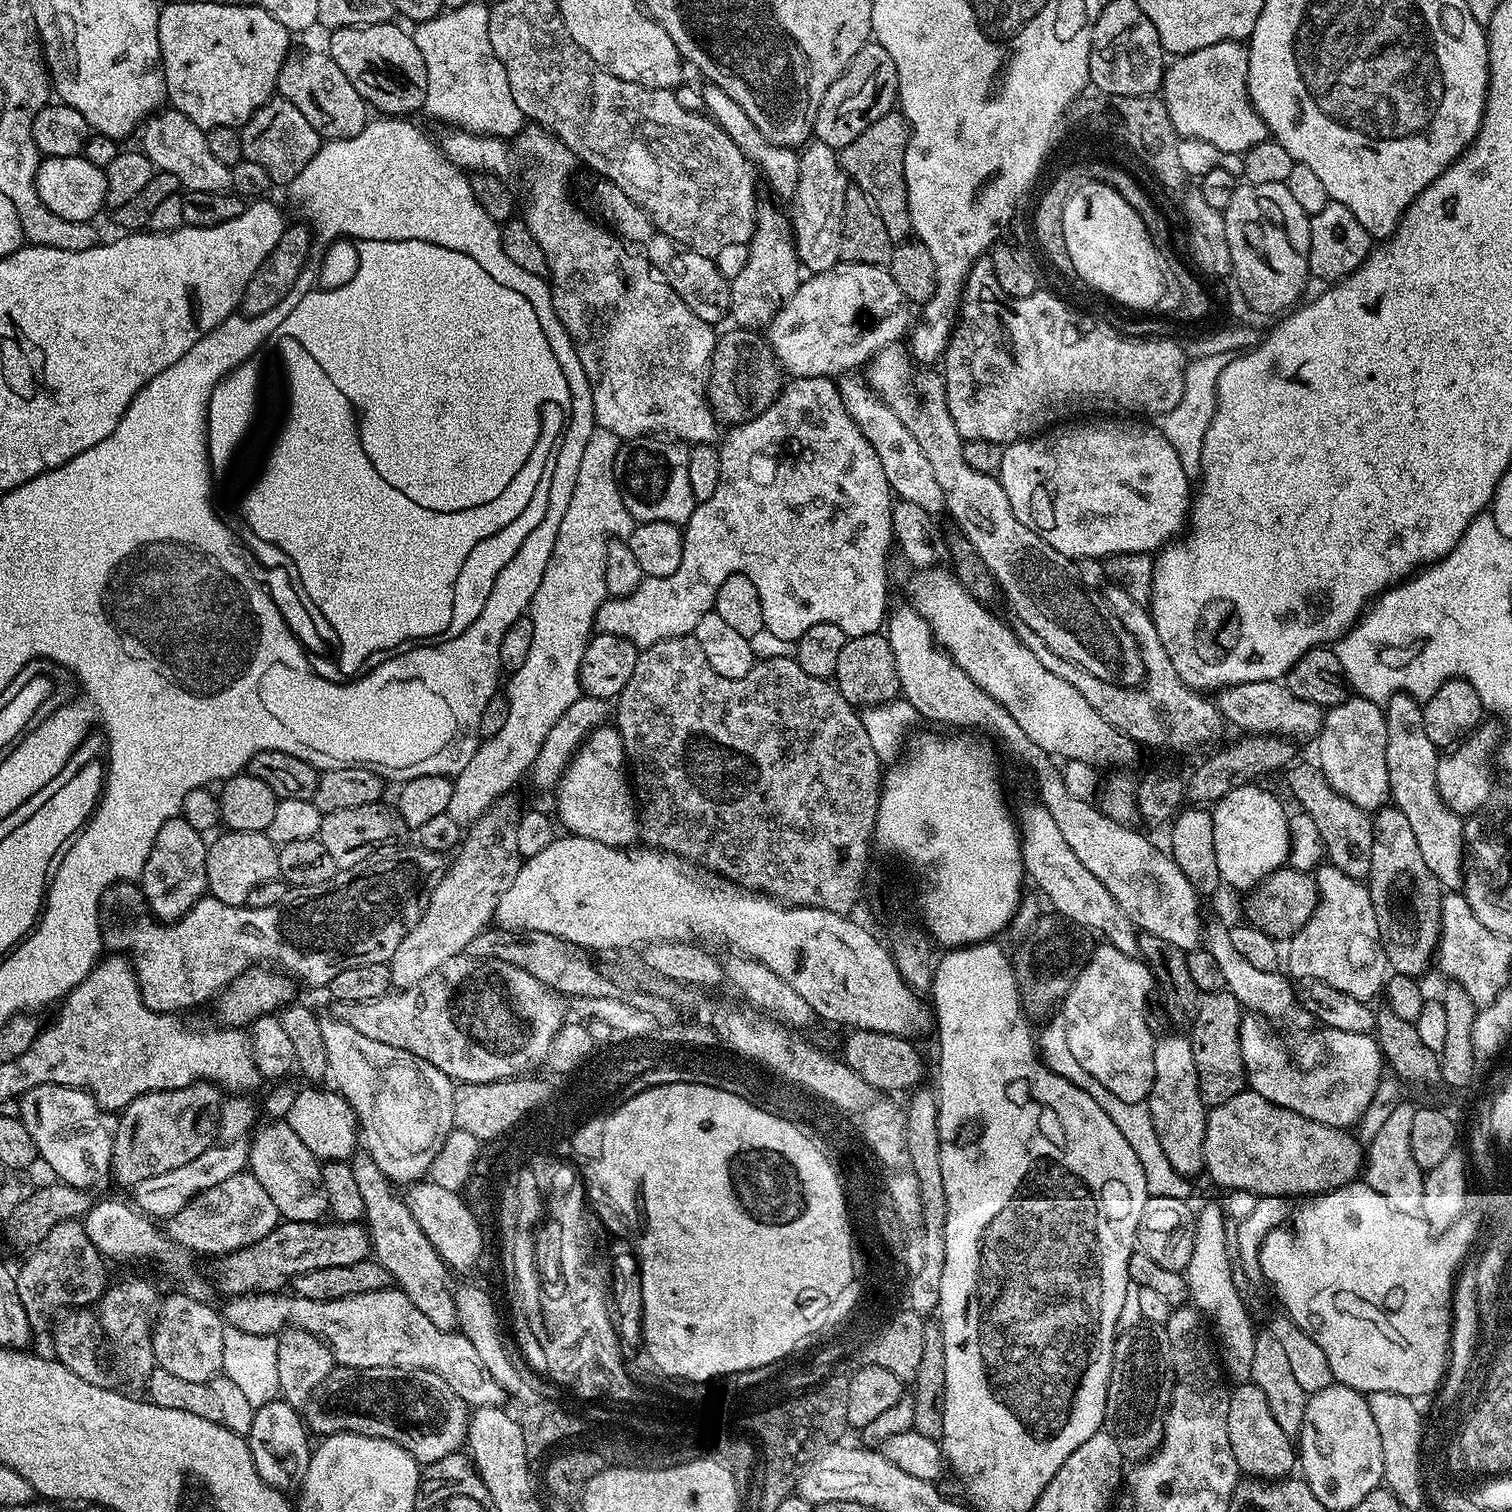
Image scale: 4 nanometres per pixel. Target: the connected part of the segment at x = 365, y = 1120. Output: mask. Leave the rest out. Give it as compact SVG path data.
M321 1019L320 1029L322 1042L326 1042L327 1079L332 1080L331 1087L350 1105L363 1139L364 1136L368 1139L366 1155L374 1162L374 1166L378 1166L378 1170L382 1170L389 1182L408 1186L413 1182L423 1181L432 1171L432 1163L434 1158L438 1158L438 1150L442 1150L446 1138L454 1131L453 1081L436 1066L430 1066L430 1062L406 1050L398 1050L398 1046L374 1042L374 1038L358 1034L354 1026L344 1024L341 1020Z

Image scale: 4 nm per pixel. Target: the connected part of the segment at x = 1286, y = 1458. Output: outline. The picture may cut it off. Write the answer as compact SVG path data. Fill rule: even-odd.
M1251 1382L1238 1384L1231 1389L1228 1401L1230 1450L1234 1450L1234 1462L1238 1462L1241 1473L1260 1482L1285 1479L1291 1473L1288 1471L1297 1467L1298 1452L1293 1437L1288 1436L1286 1430L1278 1426L1274 1414L1270 1414L1270 1402L1266 1402L1266 1394L1262 1394L1262 1390L1258 1390L1258 1386Z

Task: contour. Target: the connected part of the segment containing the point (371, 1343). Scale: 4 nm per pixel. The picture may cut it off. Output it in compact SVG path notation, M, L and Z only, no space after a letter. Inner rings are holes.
M395 1286L326 1302L302 1298L295 1294L258 1292L254 1296L233 1296L225 1304L228 1305L222 1308L222 1316L231 1327L259 1336L276 1336L289 1326L301 1328L303 1332L318 1336L327 1344L332 1352L332 1359L337 1365L346 1368L390 1366L391 1368L430 1370L438 1373L450 1386L450 1390L454 1390L454 1394L458 1394L458 1398L462 1398L469 1406L492 1406L492 1398L496 1396L496 1390L494 1394L486 1394L488 1392L484 1390L486 1374L481 1366L472 1366L472 1362L477 1360L474 1346L470 1346L464 1333L434 1326L434 1322L430 1322L430 1318L426 1318L426 1314L422 1314L422 1310L418 1310L418 1306L414 1306L410 1298L406 1298L406 1294Z

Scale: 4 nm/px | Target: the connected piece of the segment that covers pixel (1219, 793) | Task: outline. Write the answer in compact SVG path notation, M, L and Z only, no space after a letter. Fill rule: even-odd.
M1244 734L1237 744L1224 748L1204 760L1189 776L1184 785L1184 800L1192 806L1215 806L1222 797L1230 794L1238 786L1255 781L1255 776L1264 776L1267 772L1287 769L1297 759L1297 745L1283 736L1267 734Z

